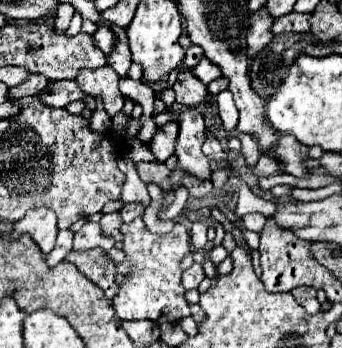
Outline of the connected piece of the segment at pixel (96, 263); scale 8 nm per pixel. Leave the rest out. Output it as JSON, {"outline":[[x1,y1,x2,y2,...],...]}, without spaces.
{"outline":[[100,247,88,249,88,251,70,251,66,255,66,261,74,263,92,283,96,283,108,299,112,299,118,293,116,283,116,261,106,257,106,251]]}

